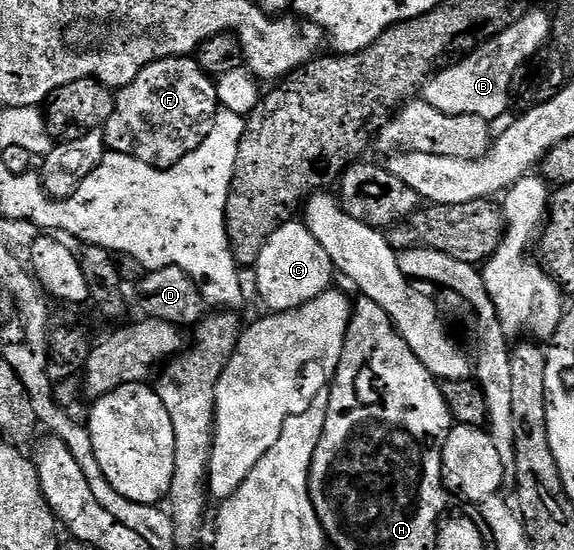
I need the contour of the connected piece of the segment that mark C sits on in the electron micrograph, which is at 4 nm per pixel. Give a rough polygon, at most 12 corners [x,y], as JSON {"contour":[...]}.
{"contour":[[301,220],[271,232],[255,269],[269,312],[334,285],[331,256]]}

